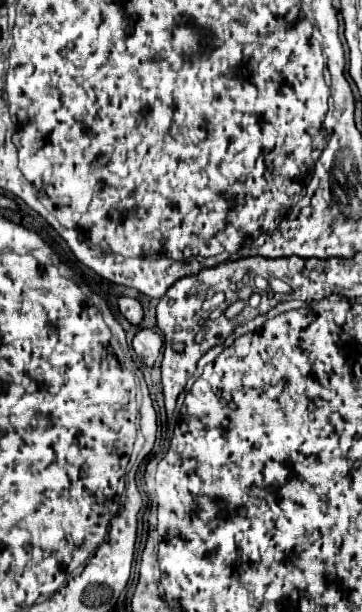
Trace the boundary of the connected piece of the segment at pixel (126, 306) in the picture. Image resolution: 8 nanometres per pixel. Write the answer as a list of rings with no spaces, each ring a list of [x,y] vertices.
[[[120,297],[118,299],[118,305],[120,305],[120,313],[132,323],[132,325],[140,325],[142,323],[142,317],[144,317],[144,313],[142,313],[142,305],[136,301],[136,299],[132,299],[132,297]]]

